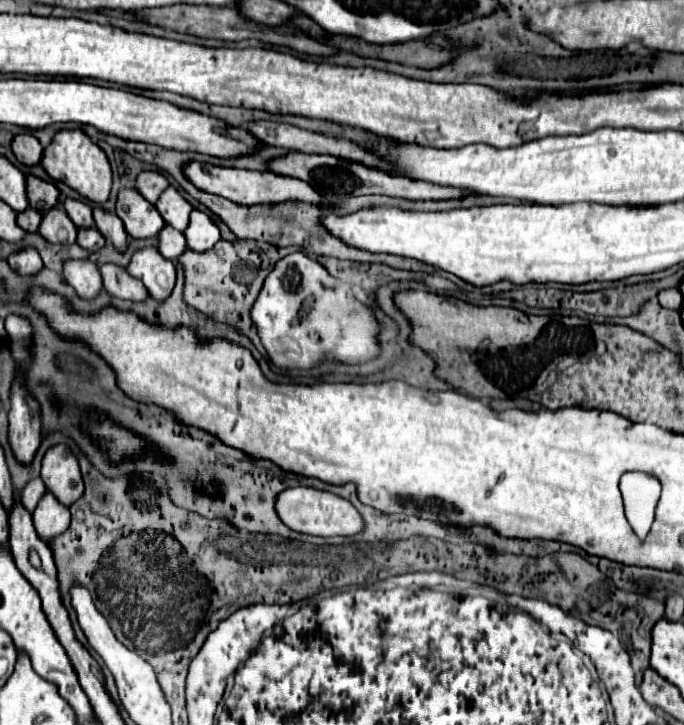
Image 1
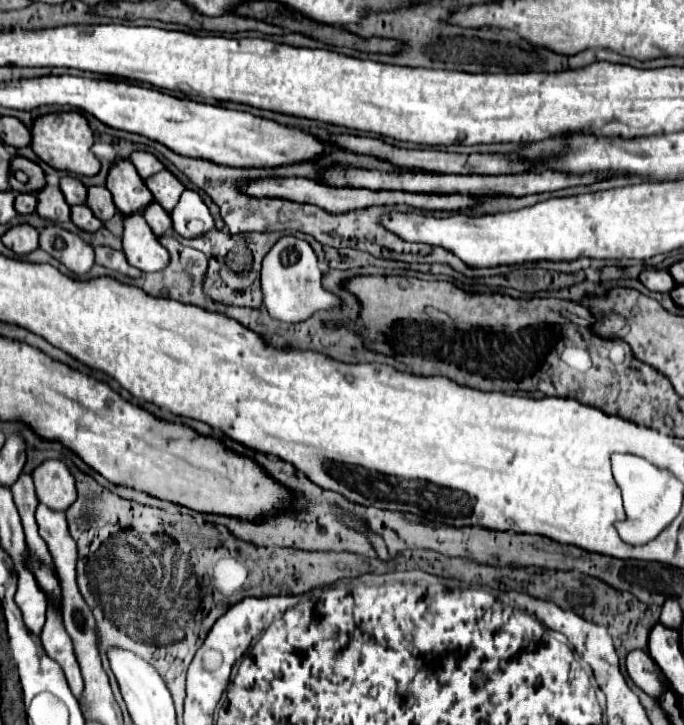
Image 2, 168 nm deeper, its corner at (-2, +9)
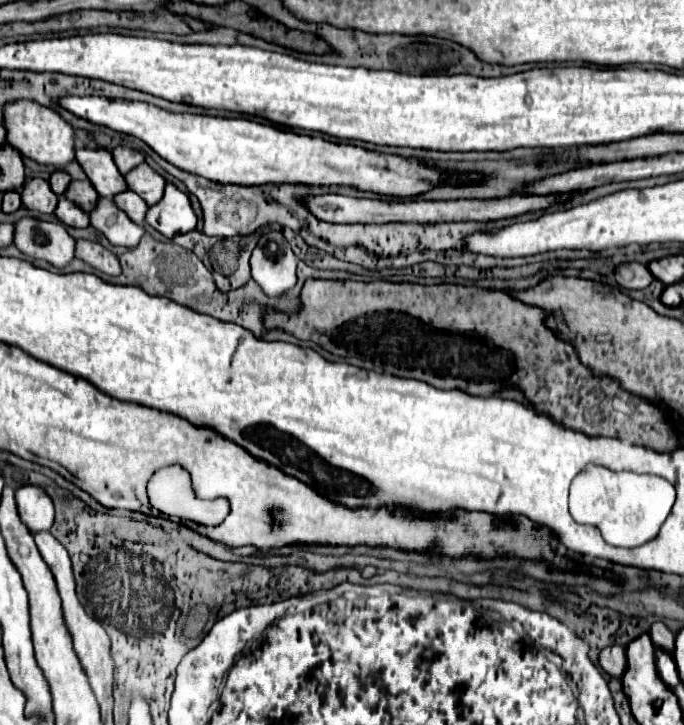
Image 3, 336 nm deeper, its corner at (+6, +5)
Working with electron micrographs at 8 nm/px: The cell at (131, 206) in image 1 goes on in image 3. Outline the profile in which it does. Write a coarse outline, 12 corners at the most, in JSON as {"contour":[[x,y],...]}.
{"contour":[[77,150],[99,196],[127,190],[109,150]]}

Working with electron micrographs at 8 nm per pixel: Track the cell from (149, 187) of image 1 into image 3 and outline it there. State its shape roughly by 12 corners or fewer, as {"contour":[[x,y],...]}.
{"contour":[[119,146],[113,150],[119,172],[131,172],[143,162],[135,150]]}

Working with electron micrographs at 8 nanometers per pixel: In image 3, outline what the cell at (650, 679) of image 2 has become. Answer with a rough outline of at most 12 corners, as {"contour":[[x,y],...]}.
{"contour":[[623,646],[605,648],[599,664],[607,674],[621,678],[627,670]]}

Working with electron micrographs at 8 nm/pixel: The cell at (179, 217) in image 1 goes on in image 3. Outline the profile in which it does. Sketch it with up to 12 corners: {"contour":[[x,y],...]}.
{"contour":[[149,164],[125,174],[129,190],[149,206],[165,192],[165,178]]}

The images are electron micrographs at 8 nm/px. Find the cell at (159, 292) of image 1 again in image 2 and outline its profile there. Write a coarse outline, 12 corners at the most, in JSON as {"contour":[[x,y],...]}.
{"contour":[[139,212],[123,218],[131,266],[157,272],[169,264]]}

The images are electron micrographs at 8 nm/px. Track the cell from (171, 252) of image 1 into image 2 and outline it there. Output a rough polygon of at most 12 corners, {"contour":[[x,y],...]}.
{"contour":[[157,202],[143,214],[155,236],[171,230],[171,218]]}

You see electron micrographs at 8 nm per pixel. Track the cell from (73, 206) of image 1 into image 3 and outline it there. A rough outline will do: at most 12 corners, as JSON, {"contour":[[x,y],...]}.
{"contour":[[55,172],[49,184],[57,196],[63,196],[71,184],[67,172]]}

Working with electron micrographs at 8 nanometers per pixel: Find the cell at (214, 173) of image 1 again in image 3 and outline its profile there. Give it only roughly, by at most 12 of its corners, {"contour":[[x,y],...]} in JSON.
{"contour":[[305,196],[323,222],[489,222],[565,200]]}

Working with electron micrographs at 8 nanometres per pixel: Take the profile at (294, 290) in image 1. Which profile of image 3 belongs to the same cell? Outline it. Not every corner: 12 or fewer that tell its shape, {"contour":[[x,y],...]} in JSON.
{"contour":[[281,232],[259,238],[251,276],[271,298],[297,284],[299,258]]}

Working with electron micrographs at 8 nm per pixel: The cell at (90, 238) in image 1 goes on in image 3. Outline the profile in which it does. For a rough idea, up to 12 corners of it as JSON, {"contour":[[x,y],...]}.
{"contour":[[61,198],[55,216],[73,228],[87,228],[89,214]]}

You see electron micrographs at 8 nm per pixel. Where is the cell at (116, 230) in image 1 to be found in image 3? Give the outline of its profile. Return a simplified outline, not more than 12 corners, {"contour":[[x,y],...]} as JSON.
{"contour":[[73,180],[65,198],[89,214],[99,194],[89,180]]}

